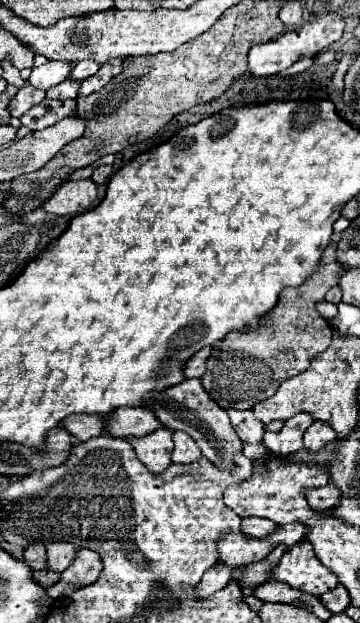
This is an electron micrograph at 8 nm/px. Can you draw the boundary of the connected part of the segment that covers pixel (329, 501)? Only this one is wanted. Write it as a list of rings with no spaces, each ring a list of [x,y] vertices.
[[[328,483],[324,487],[306,489],[306,501],[314,511],[328,511],[340,501],[340,491],[334,487],[334,483]]]

